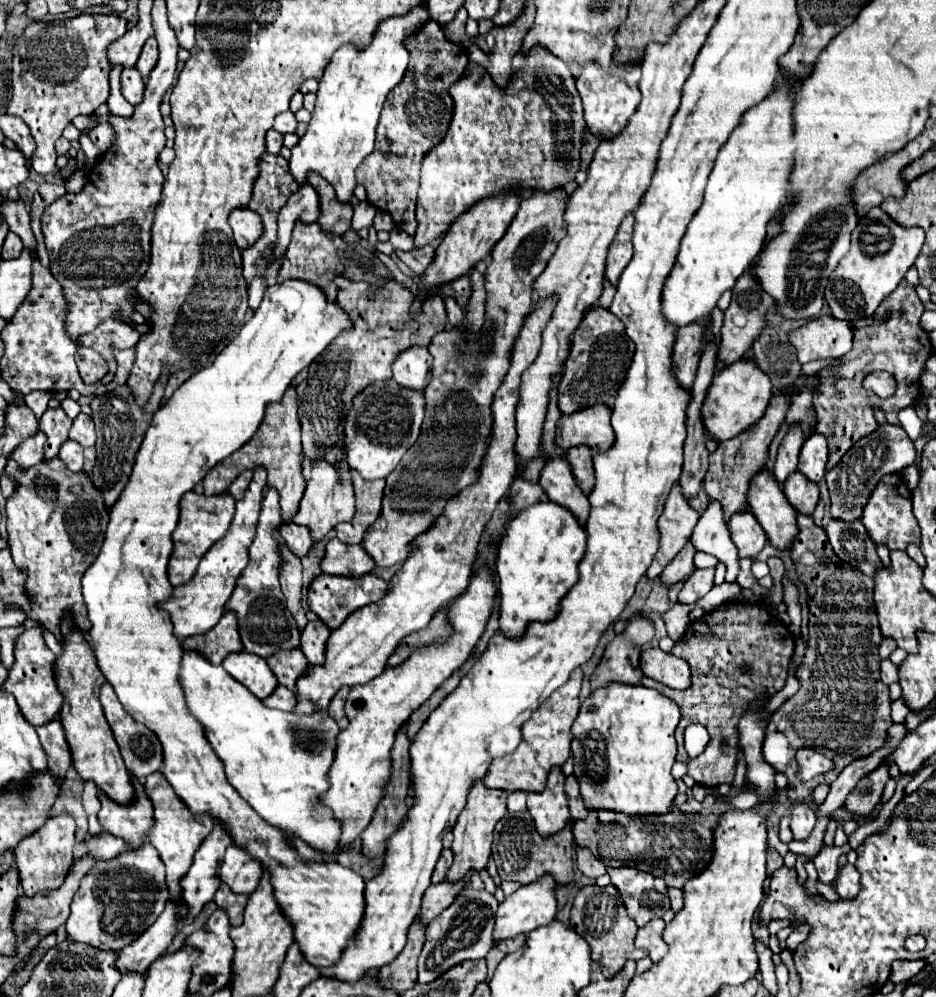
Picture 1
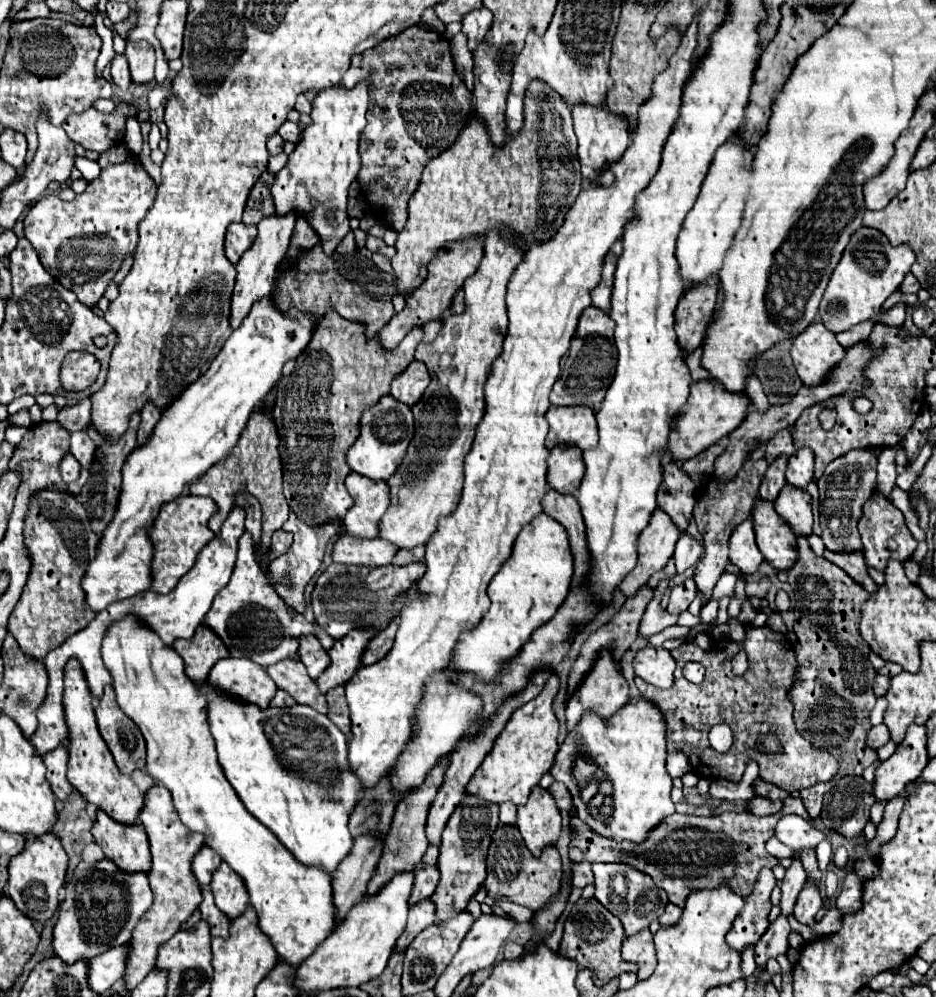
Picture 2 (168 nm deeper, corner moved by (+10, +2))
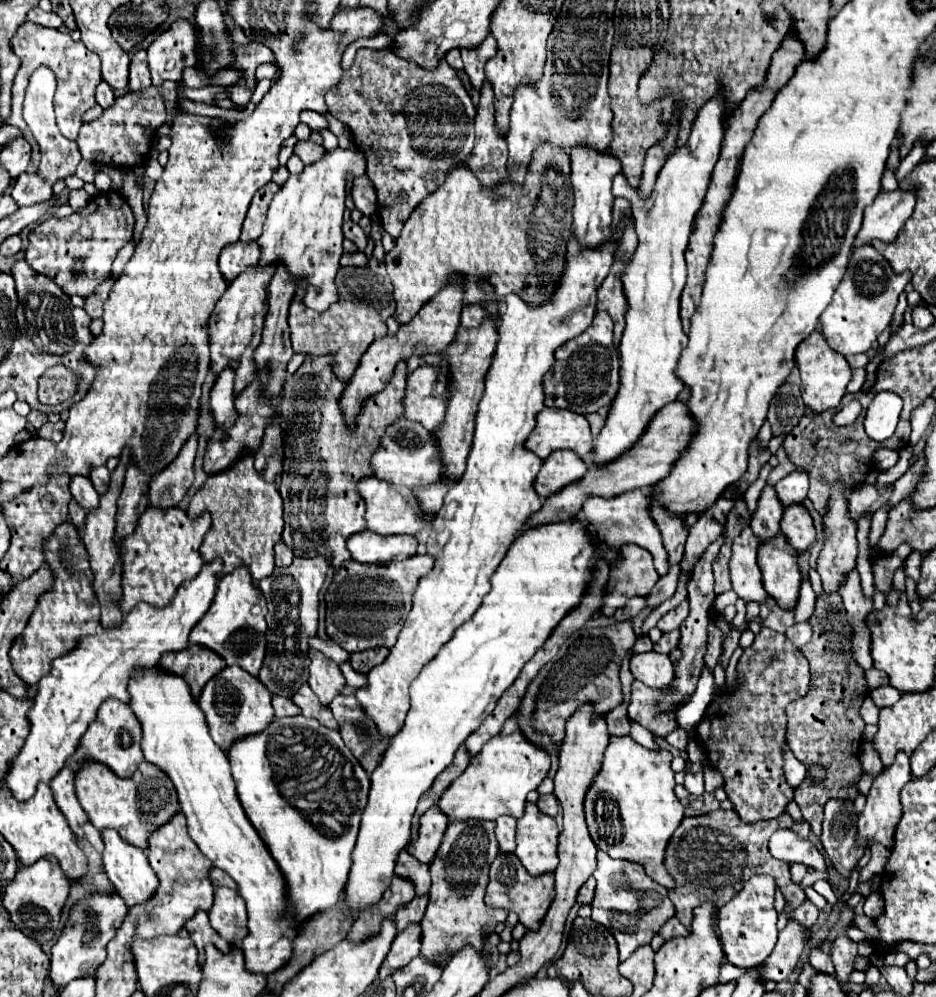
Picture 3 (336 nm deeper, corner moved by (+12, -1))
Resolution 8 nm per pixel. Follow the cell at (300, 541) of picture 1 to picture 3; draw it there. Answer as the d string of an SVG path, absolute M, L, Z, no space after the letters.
M279 542L275 544L275 564L277 566L287 566L291 560L293 560L293 552L285 546L285 542Z

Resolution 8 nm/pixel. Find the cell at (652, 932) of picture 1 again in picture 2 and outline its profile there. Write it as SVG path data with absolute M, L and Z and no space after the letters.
M643 929L637 935L627 937L623 941L621 957L625 961L633 961L633 963L639 965L639 971L637 971L639 981L649 979L651 973L655 971L655 965L657 965L655 947L653 947L653 935L649 933L649 929Z

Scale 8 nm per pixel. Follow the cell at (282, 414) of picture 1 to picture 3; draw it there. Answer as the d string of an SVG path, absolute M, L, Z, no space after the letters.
M243 452L227 470L211 474L205 480L205 484L193 494L193 498L189 502L189 508L187 508L187 514L189 516L199 516L205 510L211 512L213 524L211 524L211 528L205 534L205 540L201 544L201 554L203 554L205 562L209 562L209 560L213 560L217 556L223 558L225 568L223 568L221 576L233 572L241 564L247 564L249 570L251 570L253 582L257 584L261 578L271 576L273 568L275 568L275 564L273 564L273 546L277 542L281 542L281 534L283 534L283 498L281 498L281 494L277 490L277 484L267 482L263 472L255 470L253 458L255 458L253 452Z

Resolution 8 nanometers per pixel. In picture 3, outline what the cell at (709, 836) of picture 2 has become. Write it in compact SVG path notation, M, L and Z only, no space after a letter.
M717 810L695 818L683 818L665 848L665 868L669 876L675 880L675 888L669 890L669 900L673 902L677 912L675 916L681 920L681 924L689 928L693 908L697 908L705 900L715 900L719 908L733 900L753 874L771 874L777 886L781 888L785 900L791 902L793 908L797 908L805 900L805 892L799 884L791 880L789 866L773 858L767 848L769 836L777 828L787 826L795 828L803 838L807 838L811 830L809 822L793 822L793 818L787 812L773 820L761 820L755 824L743 822L735 810Z

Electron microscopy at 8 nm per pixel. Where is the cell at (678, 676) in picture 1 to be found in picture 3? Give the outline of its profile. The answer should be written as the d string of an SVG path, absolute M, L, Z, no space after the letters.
M643 652L631 658L629 670L633 678L641 680L649 688L665 688L673 682L675 672L667 654L659 652Z

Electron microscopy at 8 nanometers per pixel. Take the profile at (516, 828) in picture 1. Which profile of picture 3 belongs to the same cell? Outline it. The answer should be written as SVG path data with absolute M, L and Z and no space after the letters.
M499 852L491 864L489 886L485 892L485 904L507 910L507 912L515 912L519 916L519 922L523 922L527 930L537 930L539 920L545 916L549 904L553 902L553 894L555 894L553 872L547 872L541 878L543 878L543 886L541 886L539 878L533 878L525 870L525 866L519 862L519 858L513 852Z

